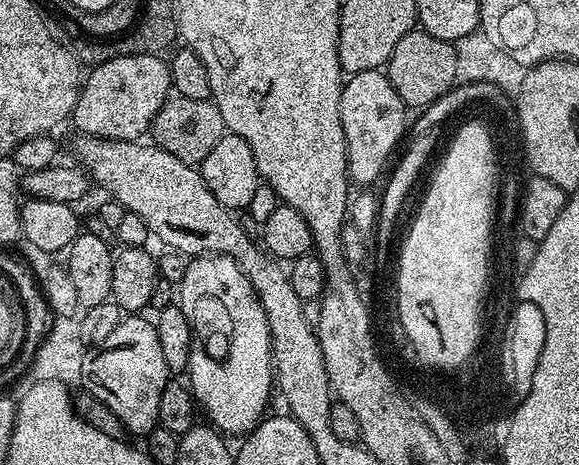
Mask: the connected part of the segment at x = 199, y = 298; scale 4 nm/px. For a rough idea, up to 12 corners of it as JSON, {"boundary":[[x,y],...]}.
{"boundary":[[228,255],[179,282],[187,388],[248,435],[275,393],[261,300]]}

